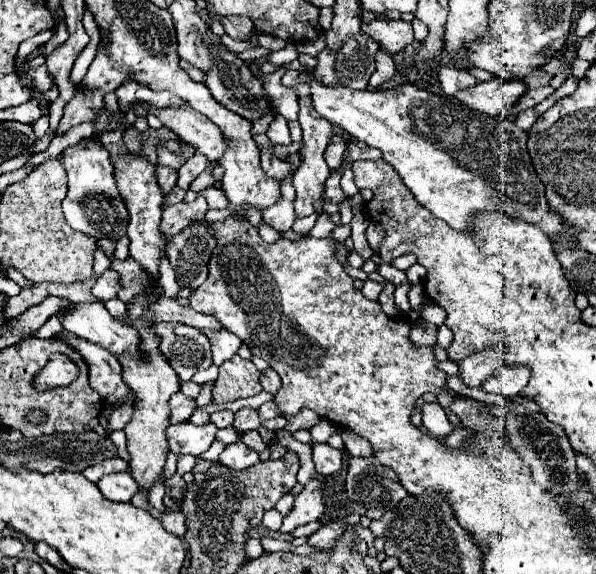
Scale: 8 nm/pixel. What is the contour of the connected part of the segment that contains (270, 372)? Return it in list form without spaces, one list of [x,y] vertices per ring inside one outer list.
[[[267,368],[261,372],[261,378],[259,378],[263,390],[271,392],[271,394],[277,394],[277,390],[281,388],[281,382],[279,382],[279,374],[273,370],[273,368]]]

